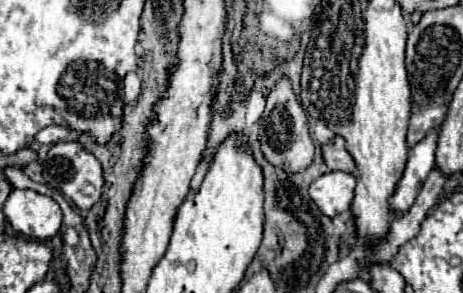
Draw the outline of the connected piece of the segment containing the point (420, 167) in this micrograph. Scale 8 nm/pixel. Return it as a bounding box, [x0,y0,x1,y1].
[391,128,439,216]

